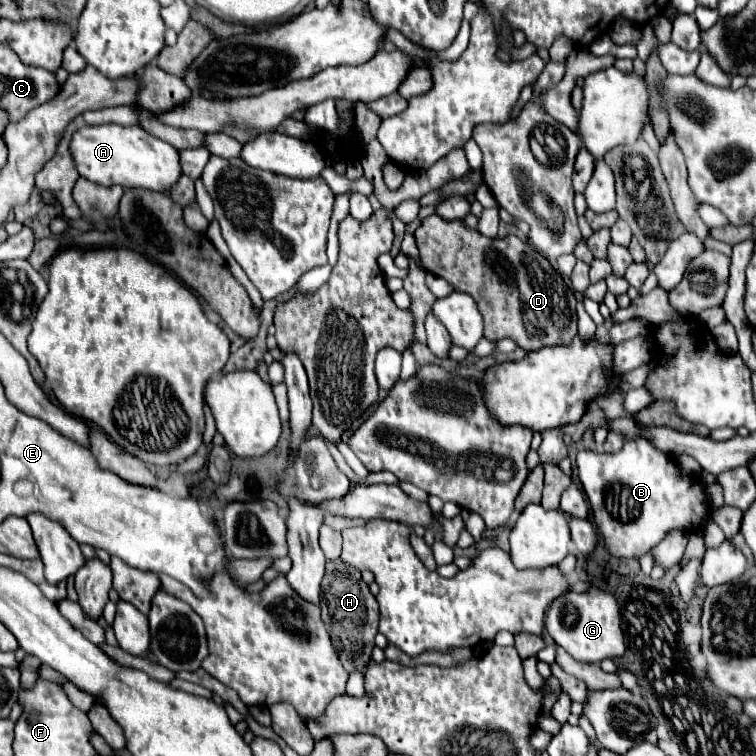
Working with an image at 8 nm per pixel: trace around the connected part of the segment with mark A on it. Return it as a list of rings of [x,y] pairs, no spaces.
[[[84,126],[72,136],[70,154],[78,174],[100,186],[120,184],[122,188],[148,188],[168,192],[176,184],[176,178],[182,174],[176,148],[160,138],[152,138],[140,126]]]

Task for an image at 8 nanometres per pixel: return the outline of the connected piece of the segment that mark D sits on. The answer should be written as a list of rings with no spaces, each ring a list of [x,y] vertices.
[[[428,216],[422,226],[414,232],[416,246],[420,252],[420,264],[426,272],[444,278],[456,292],[466,292],[478,304],[478,310],[484,316],[484,336],[488,340],[512,338],[526,352],[540,350],[546,346],[570,344],[578,334],[578,318],[576,318],[576,298],[574,292],[562,282],[562,276],[550,266],[550,262],[538,254],[528,242],[522,242],[518,236],[500,238],[484,238],[476,230],[466,228],[460,220],[446,222],[440,216]]]

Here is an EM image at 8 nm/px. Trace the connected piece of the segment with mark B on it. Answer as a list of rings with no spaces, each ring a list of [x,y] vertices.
[[[644,438],[626,440],[622,450],[616,454],[598,454],[598,452],[582,450],[576,456],[576,468],[592,508],[592,518],[594,518],[600,542],[604,544],[608,554],[614,558],[632,560],[640,556],[648,552],[648,548],[656,546],[674,528],[698,530],[702,526],[702,518],[706,518],[708,514],[708,500],[706,500],[706,490],[702,482],[690,476],[682,476],[676,462],[664,452],[656,450]]]

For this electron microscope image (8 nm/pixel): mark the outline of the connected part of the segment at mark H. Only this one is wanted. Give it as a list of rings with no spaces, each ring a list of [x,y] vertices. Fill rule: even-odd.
[[[328,564],[322,582],[322,622],[336,646],[336,654],[342,666],[352,672],[366,674],[366,666],[372,660],[374,636],[378,632],[378,602],[370,594],[368,586],[360,578],[360,570],[344,564]]]

